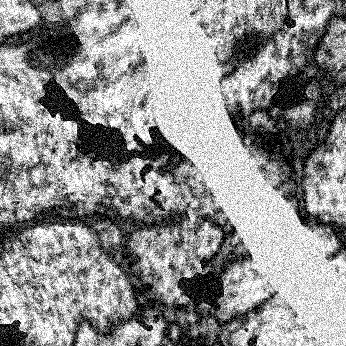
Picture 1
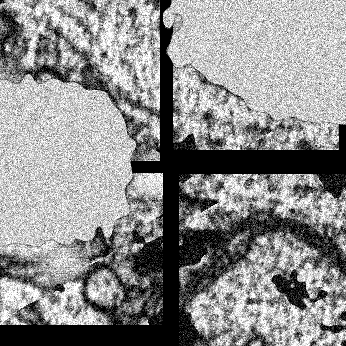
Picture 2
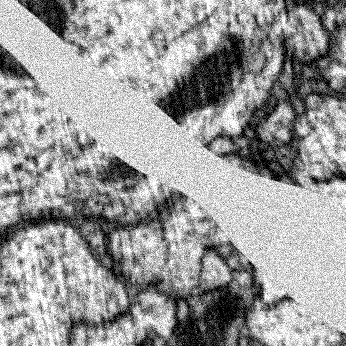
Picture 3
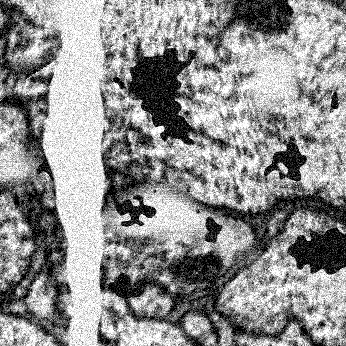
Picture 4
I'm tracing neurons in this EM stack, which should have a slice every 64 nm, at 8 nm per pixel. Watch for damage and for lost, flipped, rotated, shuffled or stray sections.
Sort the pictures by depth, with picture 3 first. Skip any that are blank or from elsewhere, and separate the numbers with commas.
3, 1, 2, 4

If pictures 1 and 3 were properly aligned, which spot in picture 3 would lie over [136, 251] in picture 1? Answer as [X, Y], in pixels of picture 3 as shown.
[122, 255]

